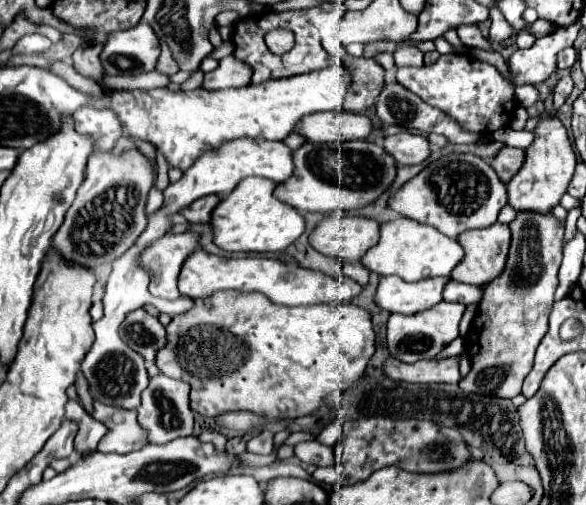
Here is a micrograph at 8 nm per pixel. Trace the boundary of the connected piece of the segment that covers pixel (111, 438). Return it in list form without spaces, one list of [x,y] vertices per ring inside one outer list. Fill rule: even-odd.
[[[95,402],[93,418],[101,420],[107,426],[107,434],[97,446],[99,452],[127,454],[147,444],[145,430],[141,430],[135,410],[121,410],[121,408],[117,410],[115,406],[105,406],[101,402]]]

